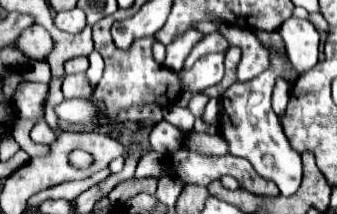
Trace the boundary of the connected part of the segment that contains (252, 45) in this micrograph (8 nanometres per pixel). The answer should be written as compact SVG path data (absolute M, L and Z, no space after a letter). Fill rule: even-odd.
M216 21L216 25L220 33L230 41L230 45L238 45L242 49L242 59L236 69L238 81L248 81L268 67L268 51L254 33L246 29L236 29L234 25L226 25L220 21Z

